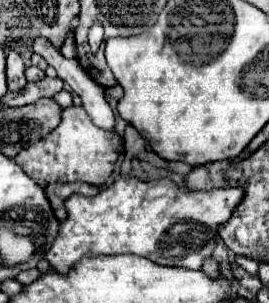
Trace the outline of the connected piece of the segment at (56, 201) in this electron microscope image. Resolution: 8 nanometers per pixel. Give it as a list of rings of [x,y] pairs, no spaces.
[[[56,181],[56,183],[48,183],[46,187],[46,197],[54,209],[54,215],[58,221],[64,221],[66,219],[66,209],[64,209],[64,201],[74,195],[74,193],[80,193],[80,195],[96,195],[100,193],[100,189],[92,187],[92,185],[86,185],[86,183],[80,183],[80,181],[74,181],[74,183],[62,183],[62,181]]]

